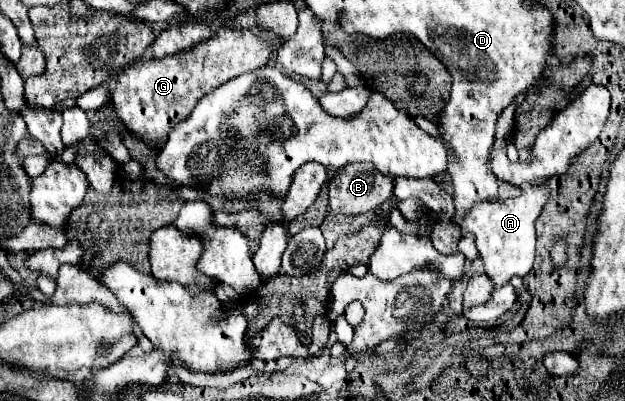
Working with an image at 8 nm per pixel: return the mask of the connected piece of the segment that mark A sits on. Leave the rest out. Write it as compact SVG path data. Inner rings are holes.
M524 187L522 195L512 199L496 199L488 203L480 203L480 207L472 207L472 213L466 215L464 223L460 223L462 231L470 231L476 237L478 253L484 261L486 275L490 277L494 287L504 287L512 277L528 275L534 263L534 221L540 215L544 203L548 199L546 187Z

